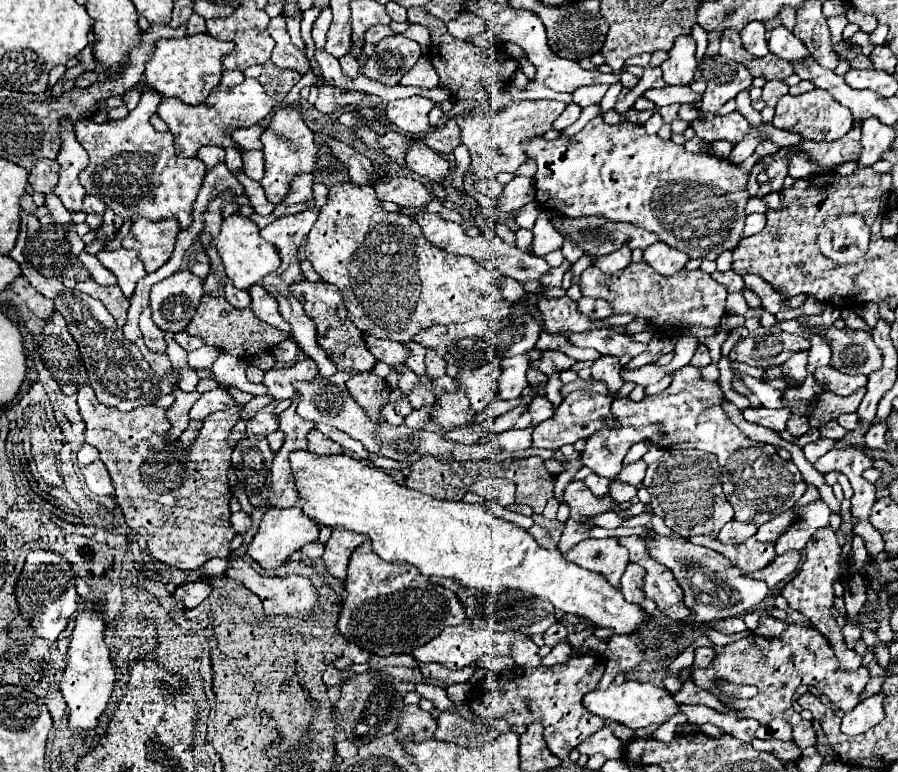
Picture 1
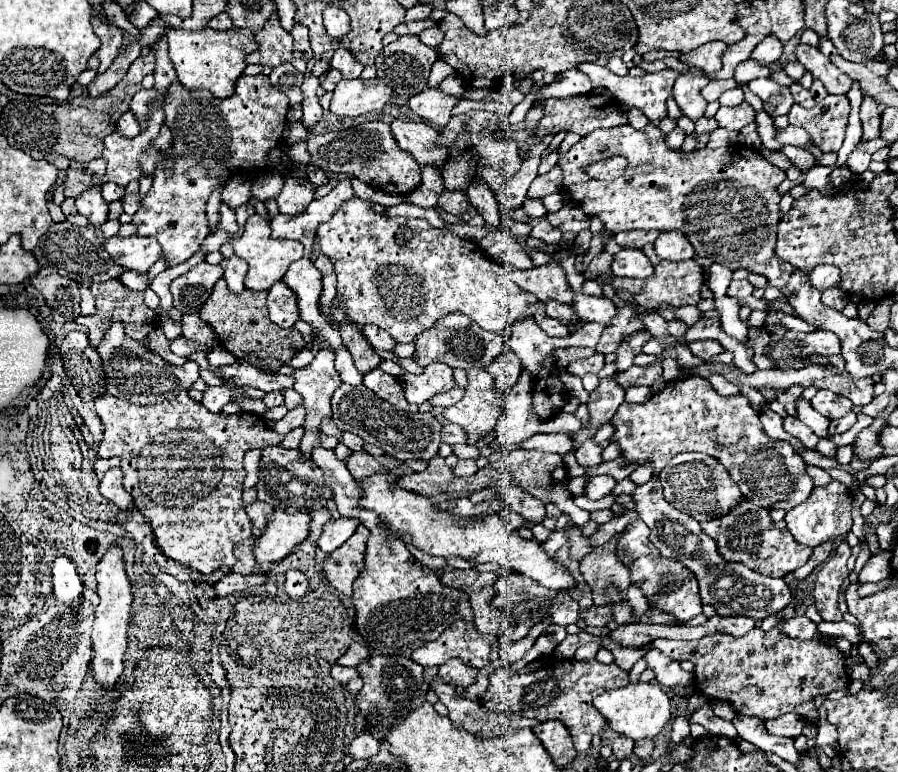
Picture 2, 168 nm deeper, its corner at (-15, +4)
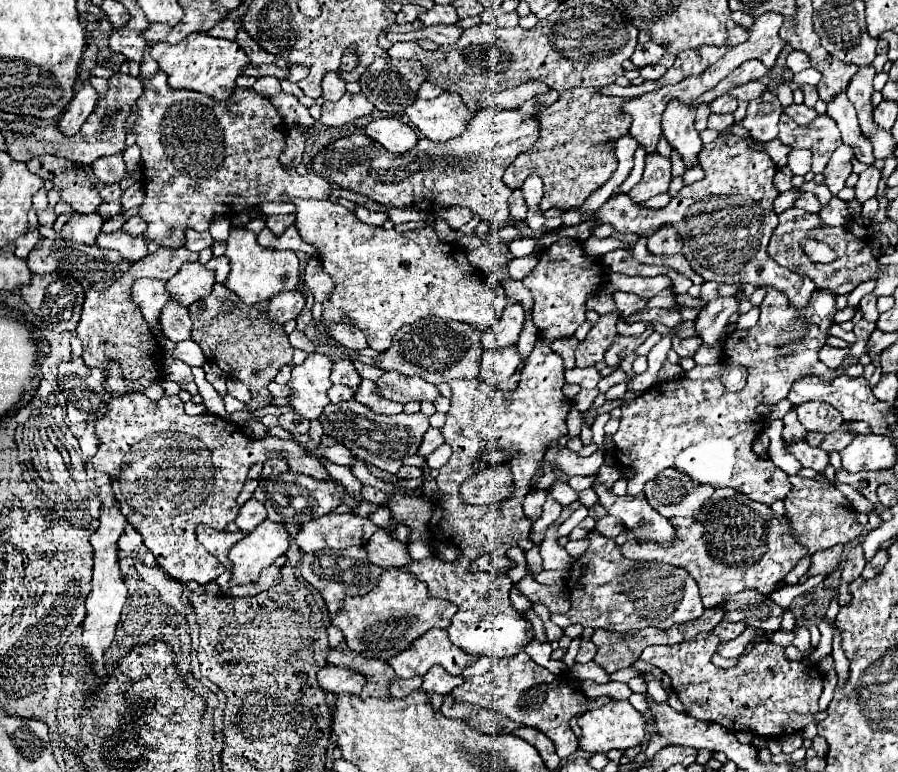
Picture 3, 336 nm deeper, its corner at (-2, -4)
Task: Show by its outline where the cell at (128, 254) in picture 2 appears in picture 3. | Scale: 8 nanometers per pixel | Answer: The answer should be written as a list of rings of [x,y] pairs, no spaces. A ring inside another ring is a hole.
[[[117,230],[117,232],[111,232],[111,234],[101,232],[99,238],[97,238],[97,246],[117,250],[129,262],[137,262],[137,260],[147,256],[145,238],[143,236],[133,236],[125,230]]]

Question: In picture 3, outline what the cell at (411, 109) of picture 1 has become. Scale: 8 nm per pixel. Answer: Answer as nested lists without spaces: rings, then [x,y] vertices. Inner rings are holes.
[[[449,90],[433,100],[415,100],[405,112],[423,136],[439,142],[463,134],[463,128],[473,118],[473,112],[465,108],[459,94]]]

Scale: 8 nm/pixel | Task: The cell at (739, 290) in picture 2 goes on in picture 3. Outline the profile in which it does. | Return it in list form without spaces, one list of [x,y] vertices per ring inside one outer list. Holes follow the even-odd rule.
[[[735,296],[711,300],[695,320],[697,336],[703,340],[703,344],[719,348],[723,340],[723,330],[729,324],[729,316],[735,314],[737,310],[739,310],[739,300]]]

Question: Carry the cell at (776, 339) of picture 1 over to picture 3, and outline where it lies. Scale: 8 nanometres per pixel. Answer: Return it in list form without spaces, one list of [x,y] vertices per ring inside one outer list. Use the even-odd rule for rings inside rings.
[[[823,346],[821,352],[819,352],[819,358],[823,364],[827,364],[831,370],[843,366],[845,358],[849,356],[849,348],[845,350],[839,350],[839,348],[833,348],[833,346]]]

